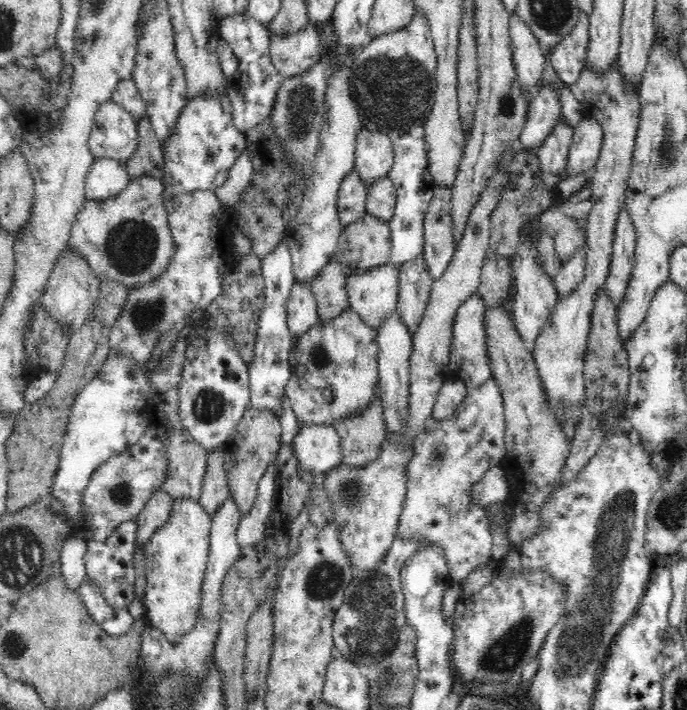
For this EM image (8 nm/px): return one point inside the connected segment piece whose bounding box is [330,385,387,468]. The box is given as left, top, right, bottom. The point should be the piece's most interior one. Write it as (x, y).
(362, 433)

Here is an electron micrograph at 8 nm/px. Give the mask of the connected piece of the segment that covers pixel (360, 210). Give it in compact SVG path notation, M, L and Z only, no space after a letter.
M352 170L342 180L337 198L341 226L344 228L358 218L362 218L362 215L367 212L366 203L367 183L355 170Z

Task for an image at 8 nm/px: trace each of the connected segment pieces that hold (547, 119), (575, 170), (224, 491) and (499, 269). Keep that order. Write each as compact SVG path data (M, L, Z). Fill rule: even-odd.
M546 84L538 96L529 102L526 124L519 136L519 148L538 148L558 124L562 116L557 90Z
M588 116L574 128L567 158L566 177L591 172L594 169L601 151L603 136L602 125Z
M224 445L208 451L208 466L204 475L199 503L212 516L218 507L230 496L228 479L225 470Z
M488 249L481 270L481 281L477 292L483 298L486 308L501 305L508 298L512 284L511 259Z

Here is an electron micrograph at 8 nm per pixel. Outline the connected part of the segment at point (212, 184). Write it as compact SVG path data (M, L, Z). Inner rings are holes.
M196 96L184 106L176 125L176 132L163 147L163 197L171 199L198 189L216 190L227 179L235 160L247 148L246 137L233 124L230 99L228 96Z

